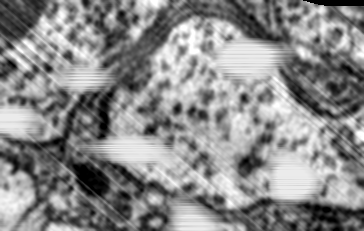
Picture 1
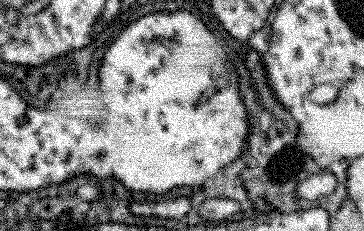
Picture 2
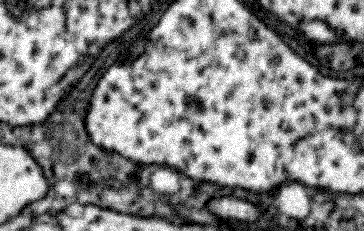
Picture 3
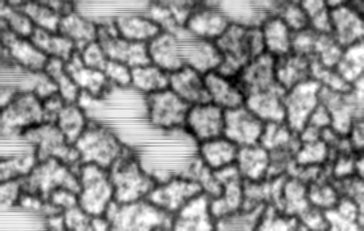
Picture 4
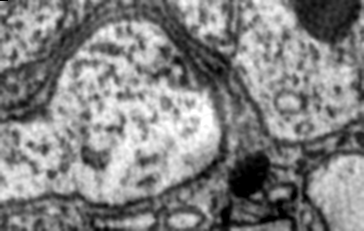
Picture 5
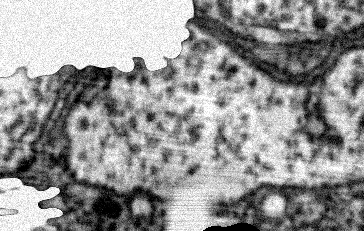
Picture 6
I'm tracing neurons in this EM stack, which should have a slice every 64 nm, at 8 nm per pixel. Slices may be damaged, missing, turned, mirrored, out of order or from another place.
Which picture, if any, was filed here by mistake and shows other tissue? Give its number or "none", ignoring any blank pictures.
4

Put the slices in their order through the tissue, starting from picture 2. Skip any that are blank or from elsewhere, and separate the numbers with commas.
2, 5, 1, 6, 3

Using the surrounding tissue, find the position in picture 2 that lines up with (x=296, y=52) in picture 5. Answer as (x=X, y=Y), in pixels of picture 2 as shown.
(x=334, y=45)

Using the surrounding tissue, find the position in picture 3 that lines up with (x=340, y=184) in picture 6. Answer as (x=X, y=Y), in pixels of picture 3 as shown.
(x=363, y=189)

